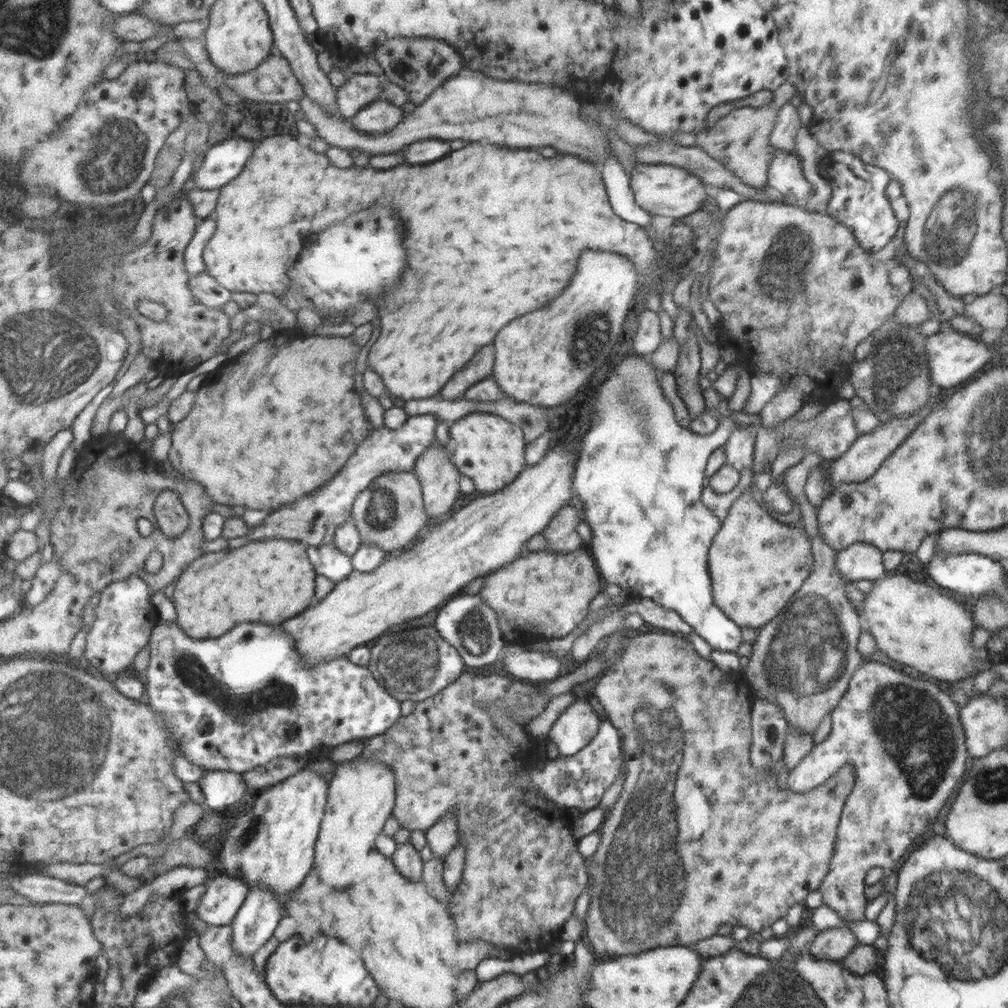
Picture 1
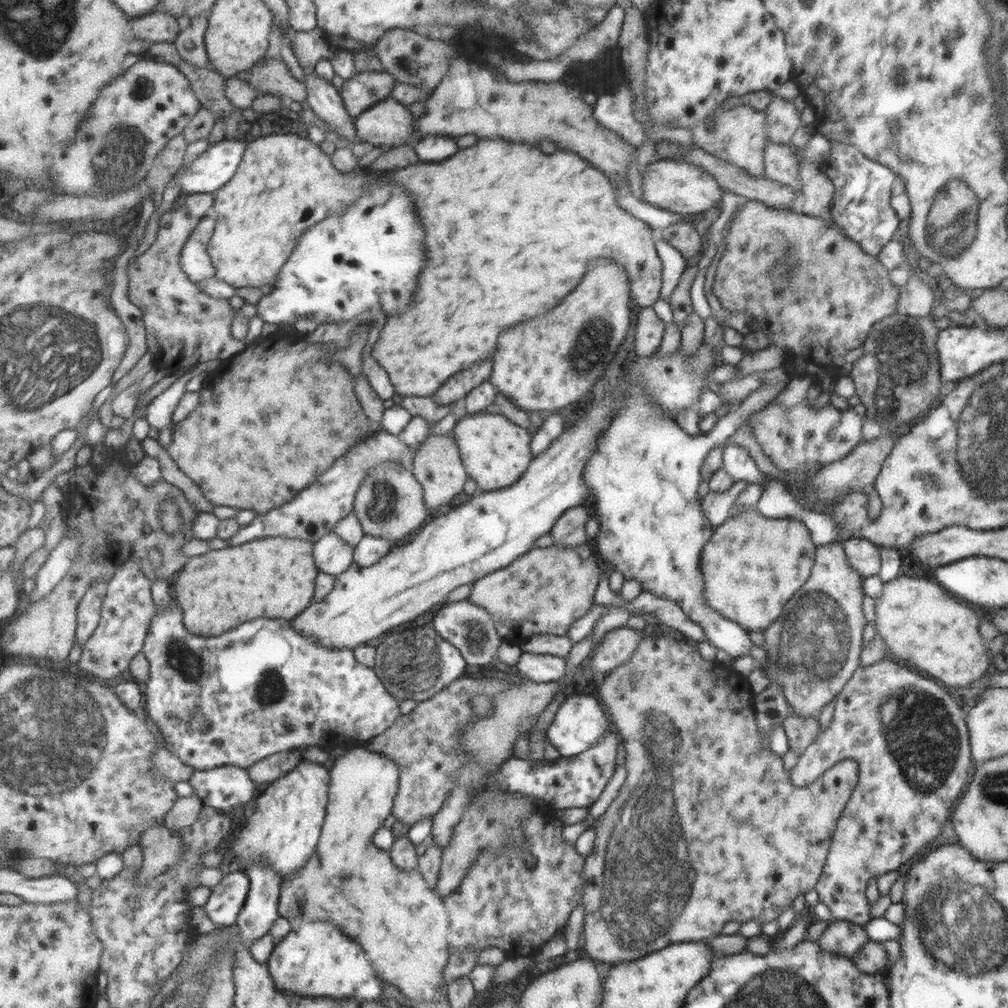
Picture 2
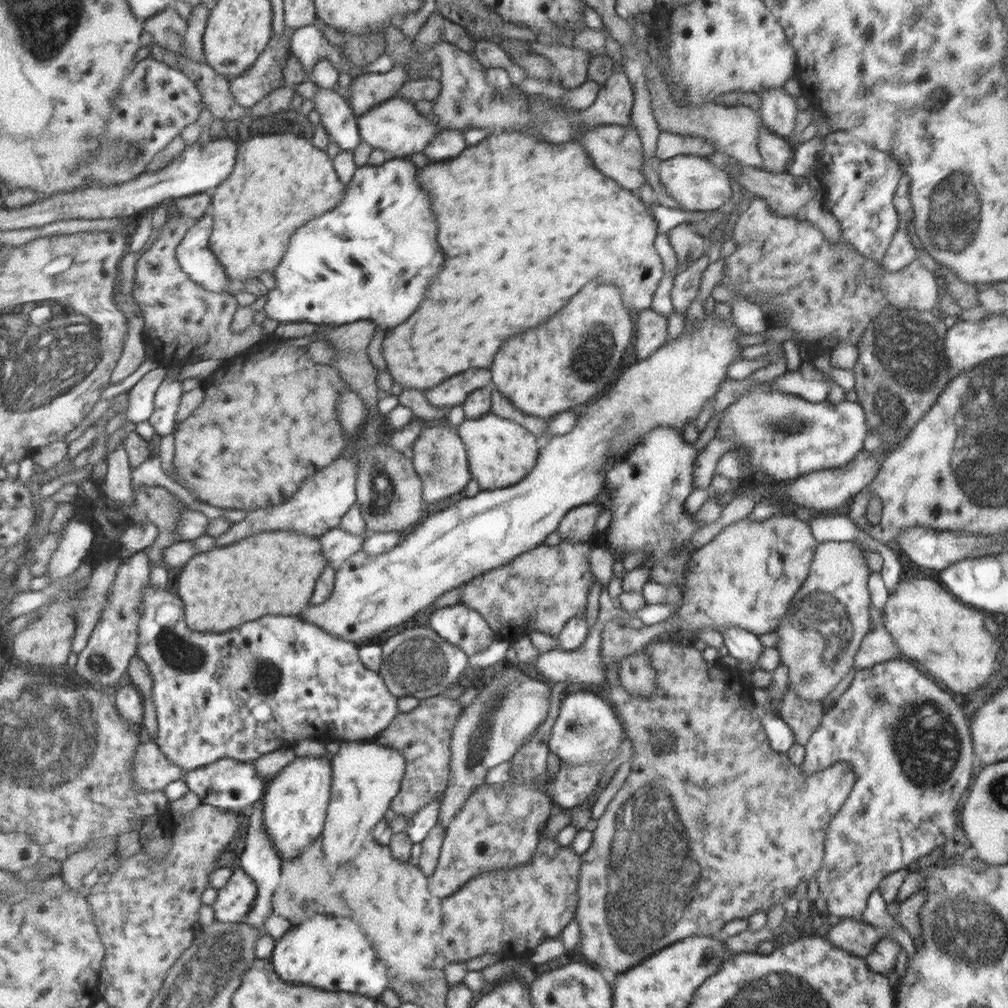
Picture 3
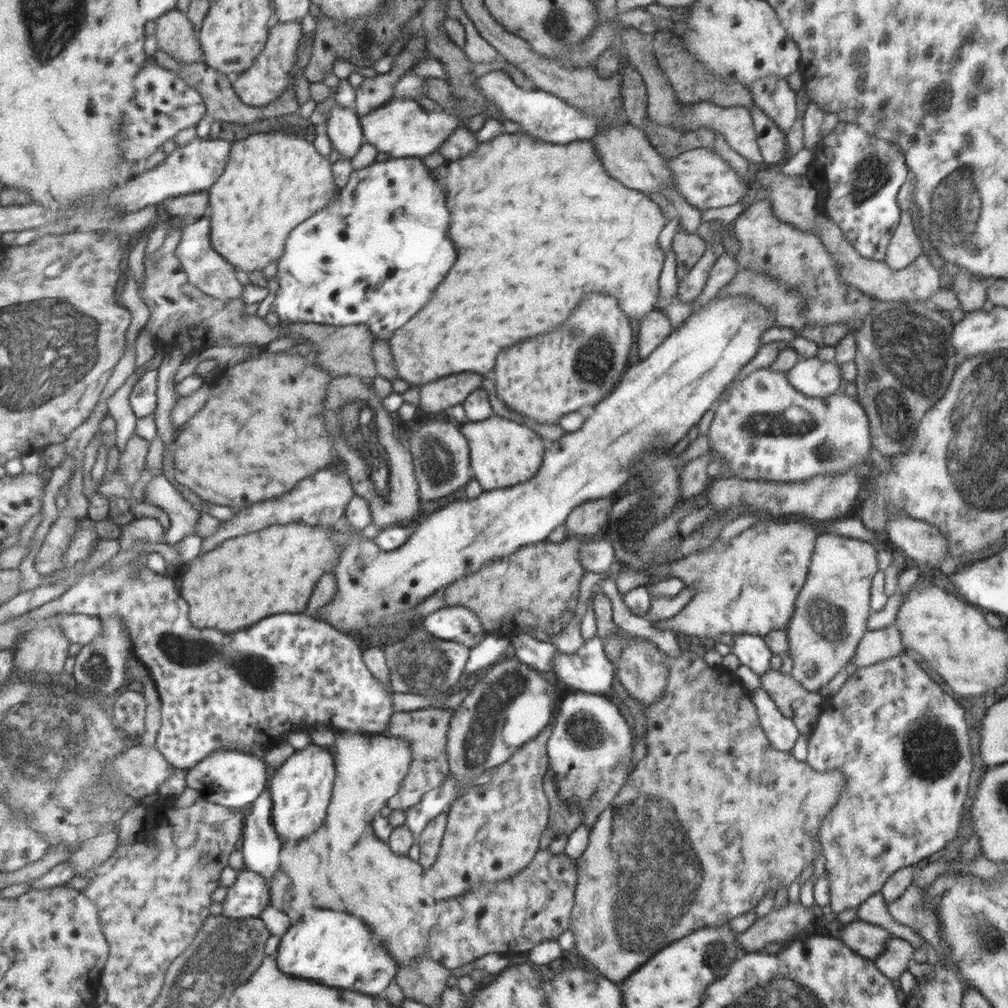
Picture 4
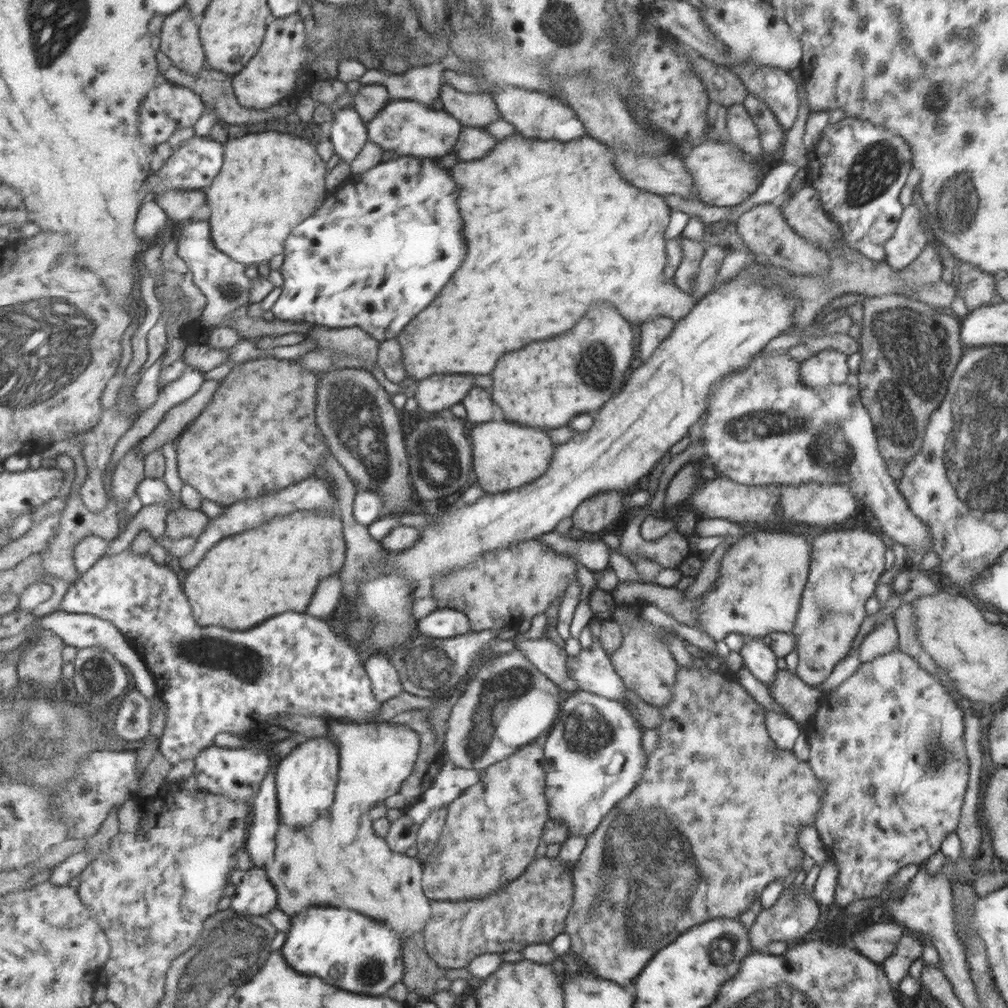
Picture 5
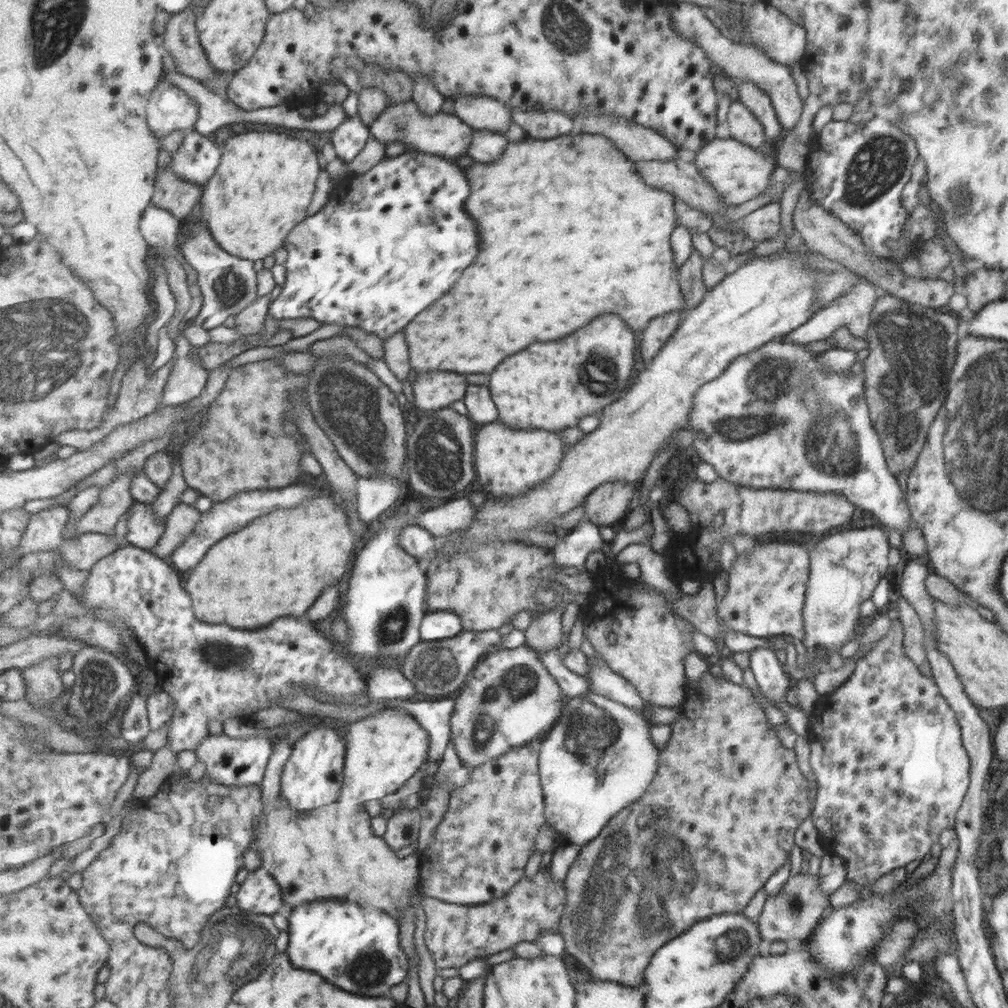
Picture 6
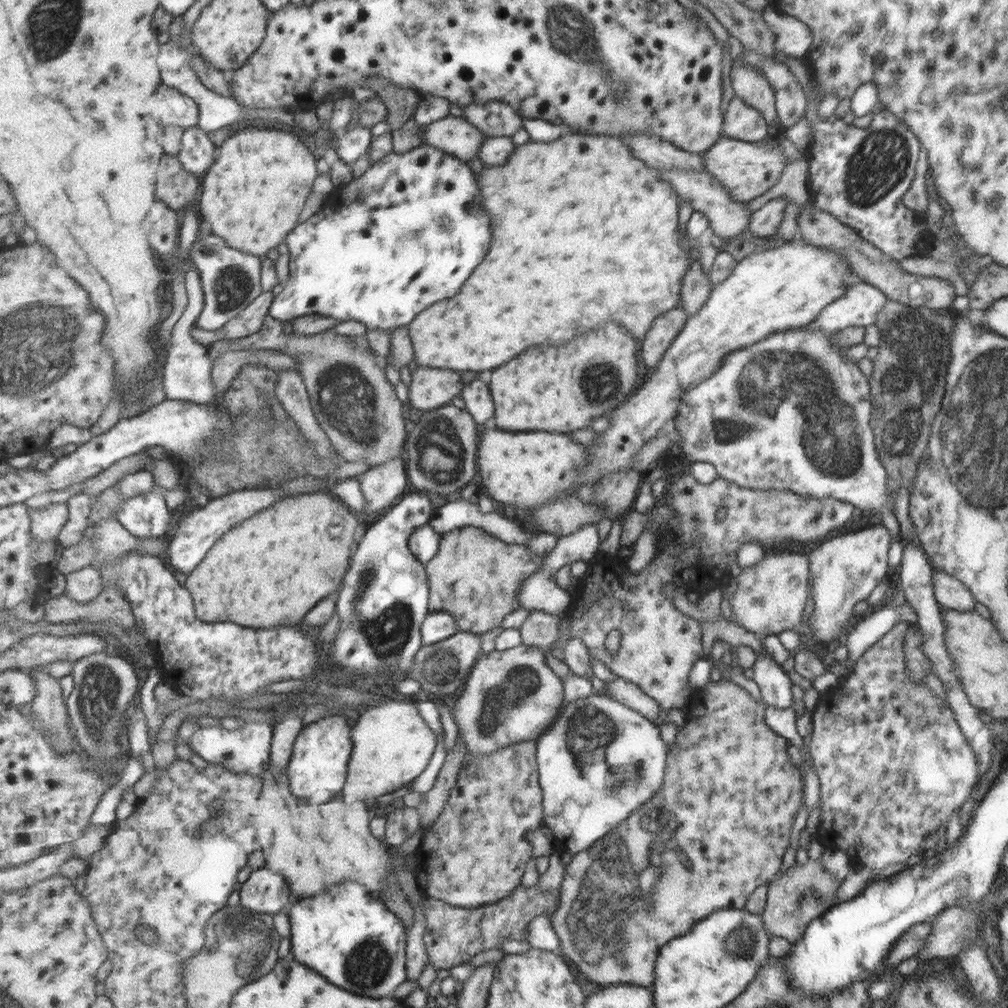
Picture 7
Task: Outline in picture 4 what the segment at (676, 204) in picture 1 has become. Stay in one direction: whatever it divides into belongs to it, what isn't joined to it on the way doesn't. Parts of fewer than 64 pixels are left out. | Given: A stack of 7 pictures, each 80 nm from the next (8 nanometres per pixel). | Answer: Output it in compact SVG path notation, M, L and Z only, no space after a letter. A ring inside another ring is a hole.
M697 148L671 157L667 160L667 170L674 178L673 190L679 192L685 202L701 211L735 204L745 196L749 186L748 177L738 176L735 169L708 148Z

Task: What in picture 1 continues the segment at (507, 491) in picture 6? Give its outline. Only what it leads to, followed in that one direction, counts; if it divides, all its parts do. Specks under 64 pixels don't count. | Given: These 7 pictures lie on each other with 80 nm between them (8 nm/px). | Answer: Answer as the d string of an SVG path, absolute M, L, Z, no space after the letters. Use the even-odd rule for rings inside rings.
M477 410L464 416L450 427L453 441L452 457L458 469L473 480L481 492L495 492L509 486L527 467L525 464L525 440L529 436L509 418Z

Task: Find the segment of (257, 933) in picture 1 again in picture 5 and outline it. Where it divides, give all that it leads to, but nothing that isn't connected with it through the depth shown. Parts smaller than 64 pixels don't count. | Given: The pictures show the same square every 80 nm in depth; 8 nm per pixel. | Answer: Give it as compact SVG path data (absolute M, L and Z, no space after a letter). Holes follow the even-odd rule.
M273 759L267 778L254 799L254 816L251 820L247 851L252 854L255 867L264 868L274 859L275 834L279 826L279 800L277 800L277 760Z

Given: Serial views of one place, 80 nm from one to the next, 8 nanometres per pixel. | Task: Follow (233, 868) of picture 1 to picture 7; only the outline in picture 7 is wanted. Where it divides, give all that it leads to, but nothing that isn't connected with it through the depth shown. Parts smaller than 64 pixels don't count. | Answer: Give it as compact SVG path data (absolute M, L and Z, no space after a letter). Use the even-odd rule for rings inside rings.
M343 715L326 716L309 723L297 737L288 766L292 791L312 803L329 802L343 792L349 773L350 760L354 750L352 727Z

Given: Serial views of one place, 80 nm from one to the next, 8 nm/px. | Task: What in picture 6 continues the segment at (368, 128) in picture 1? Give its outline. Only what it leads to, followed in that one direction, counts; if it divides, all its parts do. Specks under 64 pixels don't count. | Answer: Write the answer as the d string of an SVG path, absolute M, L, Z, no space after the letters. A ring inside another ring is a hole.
M413 100L387 107L386 111L370 126L373 138L384 145L391 142L402 142L405 148L415 152L425 152L451 160L461 158L469 153L474 139L475 128L468 125L460 116L448 113L426 114L421 112Z

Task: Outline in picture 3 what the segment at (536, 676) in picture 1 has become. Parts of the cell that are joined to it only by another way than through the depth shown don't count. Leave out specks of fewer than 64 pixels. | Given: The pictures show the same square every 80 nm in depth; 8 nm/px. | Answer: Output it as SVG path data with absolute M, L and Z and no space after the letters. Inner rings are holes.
M605 588L599 597L596 621L592 628L589 629L589 636L587 636L587 640L583 644L583 653L577 654L576 651L564 651L563 649L552 650L541 653L534 662L529 662L529 665L534 668L534 671L537 671L537 674L545 676L545 678L553 683L569 681L585 686L585 688L589 688L589 686L605 687L607 684L605 680L607 678L607 667L602 655L602 635L605 632L606 624L613 623L610 621L605 622L605 618L615 618L615 612L619 612L619 609L621 610L621 608L615 608L614 598L609 596L609 592Z

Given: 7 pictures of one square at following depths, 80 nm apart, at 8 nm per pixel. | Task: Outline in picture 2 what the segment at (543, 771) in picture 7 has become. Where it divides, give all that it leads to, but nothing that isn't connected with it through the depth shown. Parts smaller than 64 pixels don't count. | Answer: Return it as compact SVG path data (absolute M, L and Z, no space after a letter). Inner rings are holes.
M591 694L567 696L547 728L548 740L562 757L577 757L598 745L611 732L612 721L607 718L606 706Z

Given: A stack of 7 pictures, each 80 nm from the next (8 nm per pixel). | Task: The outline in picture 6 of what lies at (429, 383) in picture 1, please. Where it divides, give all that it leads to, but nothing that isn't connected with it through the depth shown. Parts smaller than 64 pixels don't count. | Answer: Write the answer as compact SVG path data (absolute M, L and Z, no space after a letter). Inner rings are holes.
M579 131L571 135L560 136L553 139L533 139L527 136L517 142L509 142L505 147L505 153L495 162L474 162L470 169L465 170L471 186L470 197L466 202L468 213L479 222L481 232L481 252L475 260L475 266L463 274L459 280L459 286L451 290L443 300L435 302L427 314L419 314L415 322L411 321L406 326L406 339L410 346L412 368L419 373L431 371L449 370L461 374L479 374L481 372L493 372L505 358L525 350L533 342L547 342L547 340L559 340L565 338L579 328L587 326L587 320L593 322L599 314L623 314L627 318L627 326L631 330L640 333L649 324L652 318L660 314L671 312L683 312L690 307L682 294L681 285L678 282L677 272L673 266L673 254L669 250L669 234L675 224L673 214L673 196L670 192L647 186L634 167L634 162L627 159L621 150L615 147L615 142L606 136L589 134ZM249 132L249 134L235 134L234 136L230 137L225 143L223 143L224 152L221 160L221 166L217 168L215 174L206 182L203 186L203 196L201 200L201 208L204 209L204 218L205 218L205 211L208 212L207 217L207 225L210 227L210 231L215 237L215 240L226 250L230 251L232 255L238 256L239 258L244 258L247 260L263 260L263 258L267 258L267 256L271 256L275 254L279 248L283 247L285 244L285 240L287 240L287 236L289 236L289 232L299 224L302 220L307 218L307 208L309 208L309 204L311 204L311 200L313 200L313 194L315 194L315 184L317 184L317 178L319 178L319 174L321 174L321 160L320 156L317 155L315 152L315 148L309 144L309 142L303 142L303 140L299 140L299 138L291 138L291 136L287 136L287 134L279 134L279 132Z

